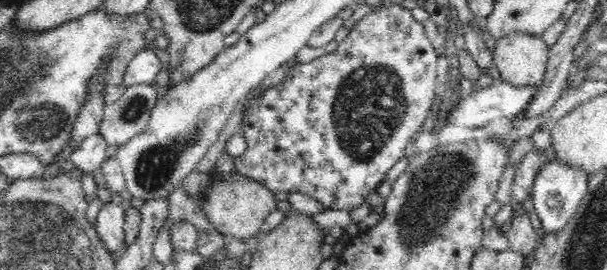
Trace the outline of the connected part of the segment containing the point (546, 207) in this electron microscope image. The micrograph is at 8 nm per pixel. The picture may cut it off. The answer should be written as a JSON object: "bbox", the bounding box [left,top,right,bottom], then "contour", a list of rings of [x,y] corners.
{"bbox":[529,160,590,232],"contour":[[[552,160],[549,165],[543,166],[538,171],[529,199],[533,201],[535,212],[545,232],[559,231],[569,223],[579,204],[586,197],[590,176],[585,170],[573,168],[571,164],[561,162],[561,160]]]}

